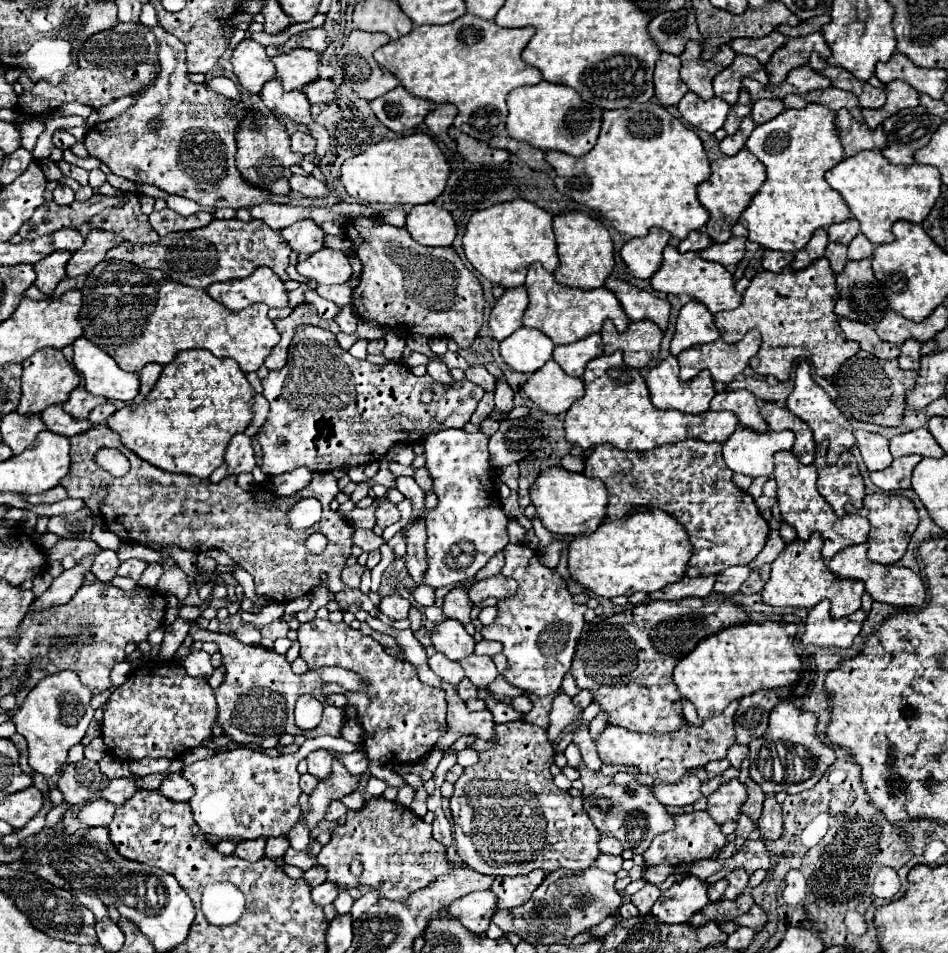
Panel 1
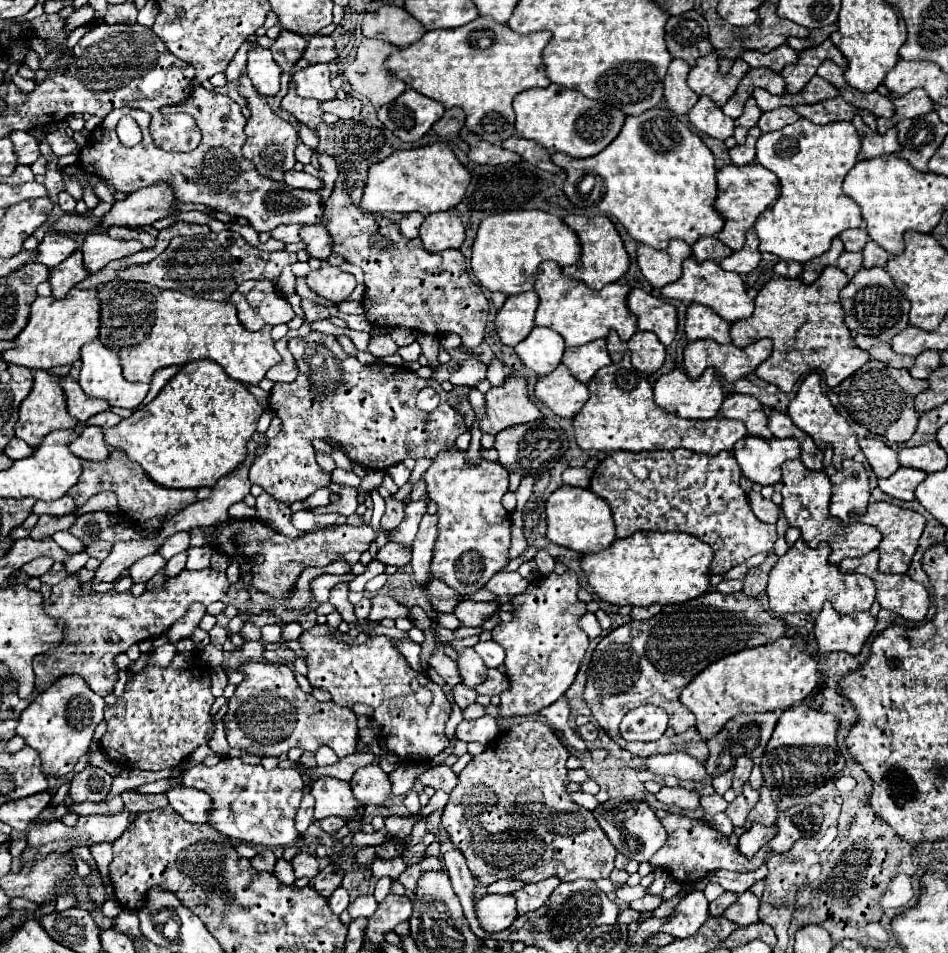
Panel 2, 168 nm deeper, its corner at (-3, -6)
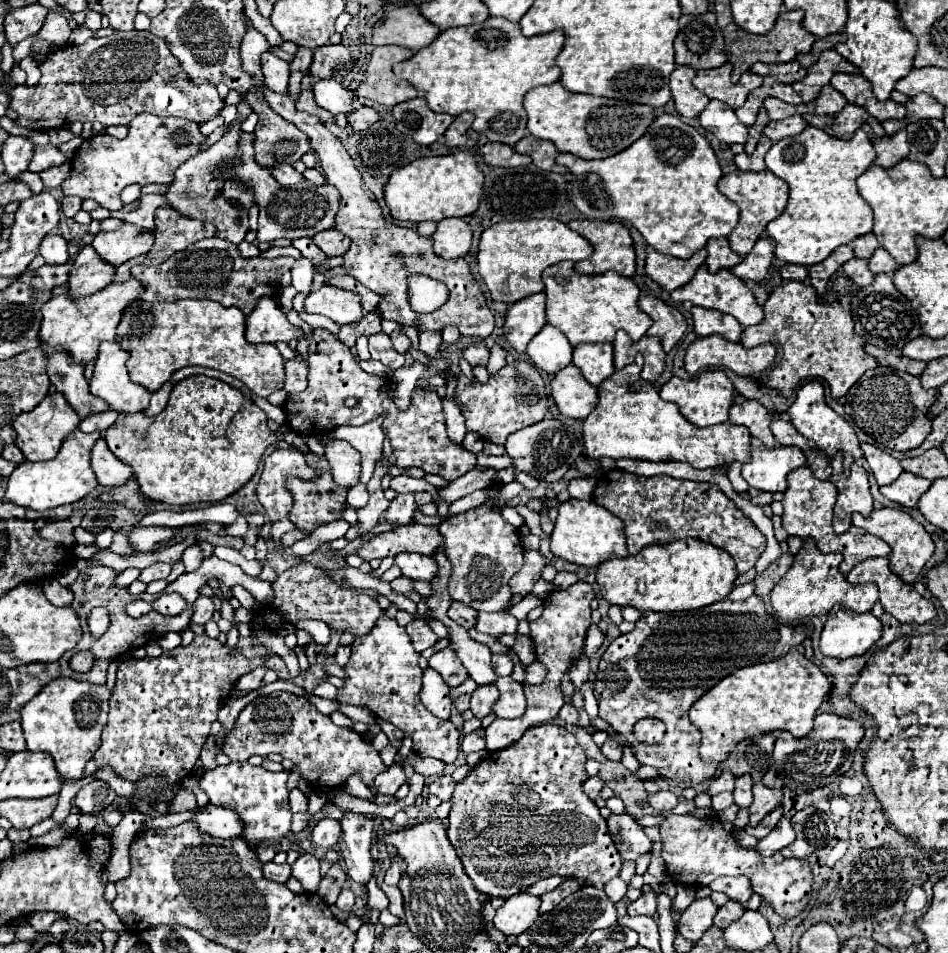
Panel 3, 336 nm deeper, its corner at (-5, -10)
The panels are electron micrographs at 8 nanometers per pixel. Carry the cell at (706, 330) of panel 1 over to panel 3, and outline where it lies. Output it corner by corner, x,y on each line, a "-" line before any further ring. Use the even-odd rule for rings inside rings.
692,306
690,312
694,318
694,332
698,336
722,334
724,338
728,338
732,342
740,342
744,328
740,326
740,322
734,316
718,312
718,310
710,310
710,308
700,308
700,306

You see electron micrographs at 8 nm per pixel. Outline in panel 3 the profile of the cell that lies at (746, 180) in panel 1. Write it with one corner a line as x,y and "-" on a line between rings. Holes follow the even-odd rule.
762,170
762,172
732,172
726,174
720,182
718,182
718,190
730,198
732,202
736,202
740,206
740,222
736,226
736,230
730,234
730,248
734,252
738,252
740,256
746,256
756,240
760,238
760,234
766,230
768,222
772,222
774,218
778,218
786,204
788,204
788,184
784,184
778,176
774,176
770,170

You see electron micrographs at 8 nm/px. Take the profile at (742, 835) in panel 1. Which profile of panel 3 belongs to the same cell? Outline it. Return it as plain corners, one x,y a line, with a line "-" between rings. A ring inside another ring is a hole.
780,818
778,826
758,842
756,850
764,856
772,856
776,852
780,852
782,848
790,846
794,842
794,828
792,828
792,822
788,818

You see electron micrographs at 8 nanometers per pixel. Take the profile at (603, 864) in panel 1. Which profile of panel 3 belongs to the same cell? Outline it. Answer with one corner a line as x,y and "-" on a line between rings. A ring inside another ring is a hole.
614,878
614,880
610,880
610,882
604,884
604,892
616,904
616,902
620,902
626,896
626,886
628,884
622,878

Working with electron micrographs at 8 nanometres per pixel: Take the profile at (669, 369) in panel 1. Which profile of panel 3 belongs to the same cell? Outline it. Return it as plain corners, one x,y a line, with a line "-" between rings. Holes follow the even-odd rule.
706,370
706,372
700,372
698,376
694,376
692,380
682,380
682,378
672,376
660,388
660,398
666,400
666,402
678,404
678,408
686,416
686,420
704,428
704,426
722,424
722,422
728,420
728,410
730,410
732,400
734,400
734,386
732,386
730,378
726,376
726,372

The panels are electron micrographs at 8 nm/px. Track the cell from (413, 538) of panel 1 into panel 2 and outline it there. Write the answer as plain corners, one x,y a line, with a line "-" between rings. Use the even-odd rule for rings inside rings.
430,576
428,582
426,582
426,594
428,594
428,600
430,600
430,606
436,610
436,612
452,612
454,606
460,602
458,594
446,586
442,580

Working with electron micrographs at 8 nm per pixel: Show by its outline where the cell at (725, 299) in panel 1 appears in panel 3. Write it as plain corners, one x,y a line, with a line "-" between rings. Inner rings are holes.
702,264
696,272
696,276
684,286
684,288
678,288
674,290
672,294
672,300
674,302
692,302
694,306
702,306
702,308
712,308
712,310
720,310
720,312
726,312
726,314
732,314
738,318
738,322
748,328
748,326
754,326
758,322
762,322
764,318
764,312
762,312
762,306
756,302
752,290
748,288
748,284
740,278
736,278
730,270
718,270
716,274
710,274
708,268

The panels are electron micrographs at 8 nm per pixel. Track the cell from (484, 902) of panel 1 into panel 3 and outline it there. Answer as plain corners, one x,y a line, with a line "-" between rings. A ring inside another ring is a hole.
516,894
496,910
494,926
506,936
518,936
526,932
540,916
540,896

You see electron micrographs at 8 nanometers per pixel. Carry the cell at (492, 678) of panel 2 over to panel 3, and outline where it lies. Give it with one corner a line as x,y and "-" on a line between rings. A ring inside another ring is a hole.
510,676
498,678
496,682
500,690
500,700
494,706
494,714
498,718
518,718
526,712
526,698
522,694
522,686
514,682

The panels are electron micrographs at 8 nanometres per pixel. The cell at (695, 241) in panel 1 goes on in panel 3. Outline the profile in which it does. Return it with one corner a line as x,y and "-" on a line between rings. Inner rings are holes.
712,238
708,244
706,244
706,250
708,250
708,258
706,258
706,264
708,264
708,270
712,270
712,274
716,270
722,270
722,268
734,268
736,264
742,262
744,256
736,254
730,246
728,246
728,238

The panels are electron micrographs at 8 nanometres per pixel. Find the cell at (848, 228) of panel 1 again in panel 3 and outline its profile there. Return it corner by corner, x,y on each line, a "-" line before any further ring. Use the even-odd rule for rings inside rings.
864,234
864,238
856,238
856,242
852,242
852,248
854,248
854,254
856,258
872,258
874,250
878,248
878,240
874,234

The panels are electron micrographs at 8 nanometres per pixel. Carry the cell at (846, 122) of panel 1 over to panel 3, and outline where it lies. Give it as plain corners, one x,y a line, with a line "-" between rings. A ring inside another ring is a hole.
906,128
898,130
894,136
884,136
874,142
874,148
878,152
876,164
882,168
896,166
900,160
904,160
910,152
908,148
908,138
906,138

